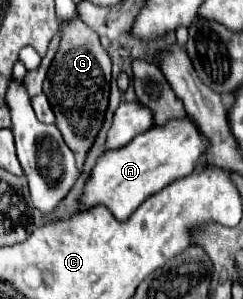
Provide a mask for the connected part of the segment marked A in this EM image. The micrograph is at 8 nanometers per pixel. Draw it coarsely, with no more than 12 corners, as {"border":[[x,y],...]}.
{"border":[[169,120],[107,150],[81,206],[127,220],[145,198],[189,176],[207,138]]}

